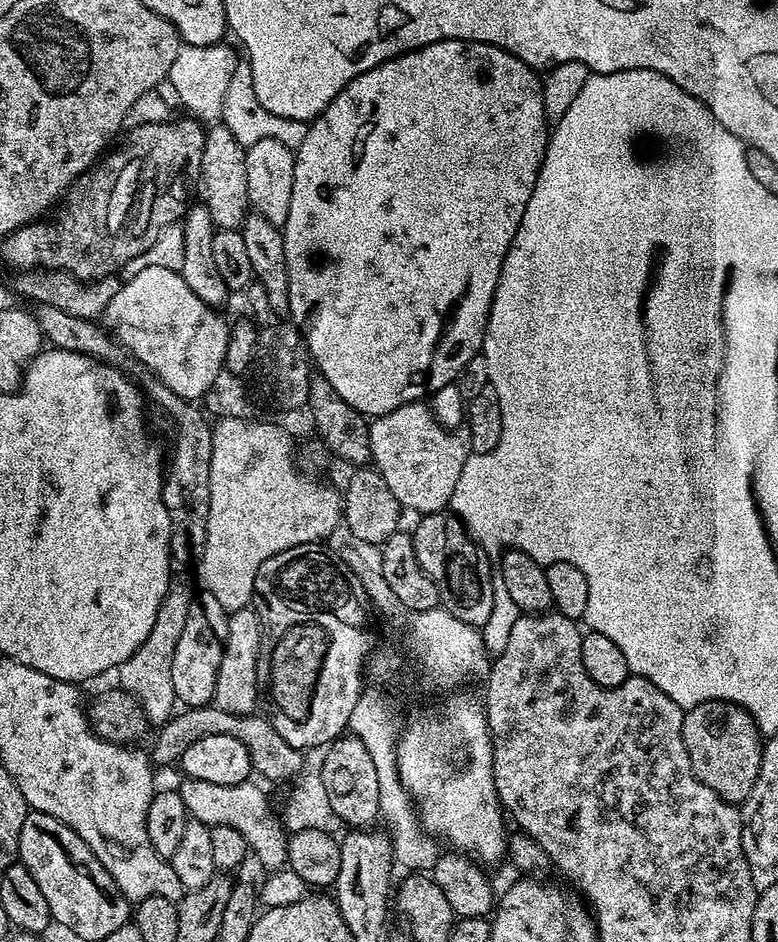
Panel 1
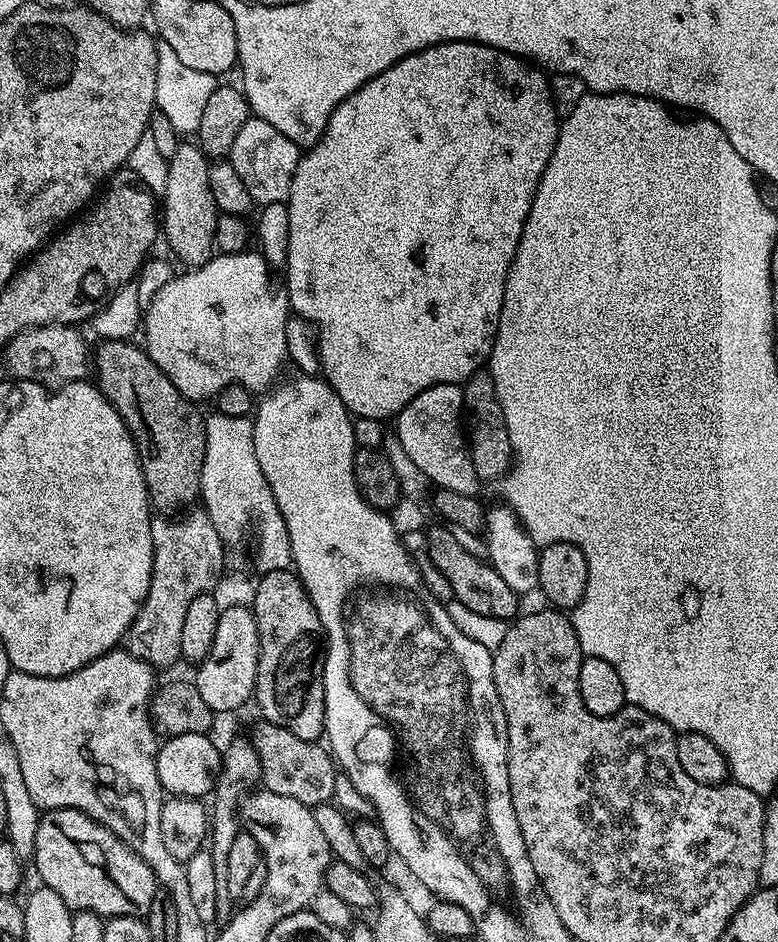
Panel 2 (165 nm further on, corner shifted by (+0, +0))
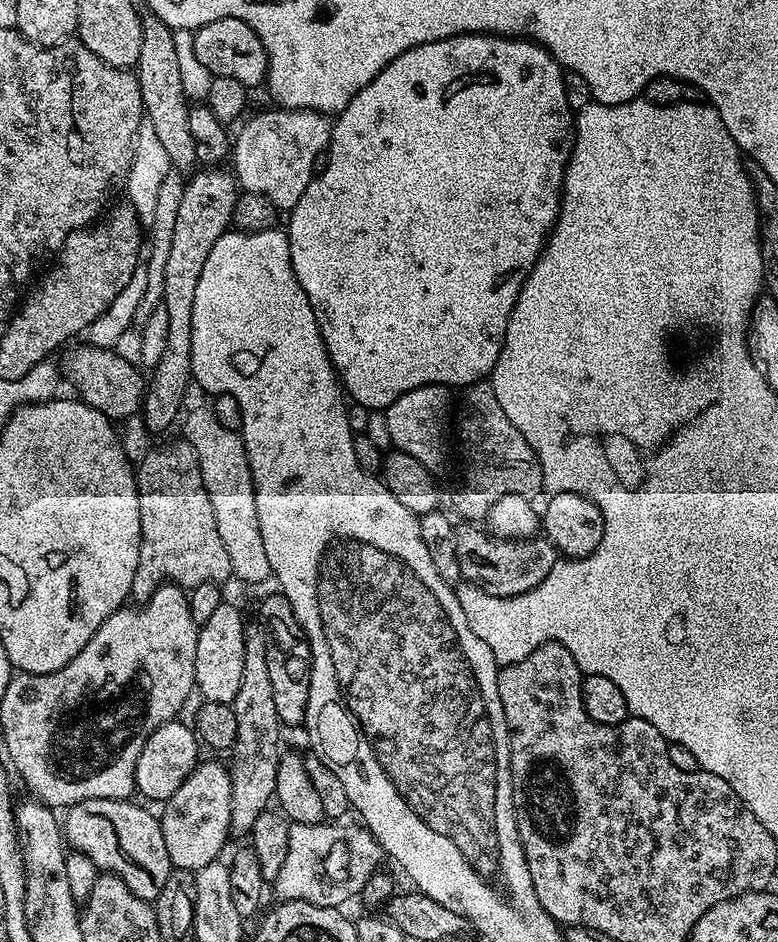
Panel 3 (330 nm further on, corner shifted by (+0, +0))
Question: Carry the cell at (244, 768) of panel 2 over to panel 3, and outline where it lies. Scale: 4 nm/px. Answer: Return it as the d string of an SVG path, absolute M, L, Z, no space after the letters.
M249 623L244 630L244 650L242 652L242 682L238 694L232 700L232 709L238 718L238 738L230 749L232 764L232 830L231 835L247 837L252 831L258 814L269 807L276 795L278 762L282 745L280 731L282 725L278 710L274 707L274 689L270 682L270 666L266 662L266 638L259 623Z

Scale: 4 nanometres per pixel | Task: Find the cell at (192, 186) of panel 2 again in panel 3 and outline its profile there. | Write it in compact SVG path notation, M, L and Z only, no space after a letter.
M151 14L142 19L142 50L134 65L136 81L142 90L144 114L158 133L158 142L166 146L173 169L188 174L197 167L194 134L190 134L190 100L184 97L184 72L180 69L180 52L176 49L177 33Z

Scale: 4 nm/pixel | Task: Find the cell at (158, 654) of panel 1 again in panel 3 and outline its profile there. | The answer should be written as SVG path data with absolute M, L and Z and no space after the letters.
M177 438L173 444L164 444L161 448L156 448L153 452L148 452L144 456L141 464L137 463L134 468L136 474L136 489L140 497L138 498L138 510L140 511L140 521L142 522L142 538L140 539L140 557L138 558L138 570L134 570L134 586L132 587L131 599L136 602L149 600L155 594L156 589L162 584L179 584L185 590L191 590L203 584L220 584L233 575L230 555L226 552L222 537L218 534L218 524L215 522L214 507L210 502L210 497L203 485L202 472L199 470L198 456L194 448L183 438Z

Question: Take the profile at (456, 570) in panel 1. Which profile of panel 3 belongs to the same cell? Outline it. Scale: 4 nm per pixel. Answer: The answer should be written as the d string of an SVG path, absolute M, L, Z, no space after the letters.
M472 522L461 523L456 536L458 567L463 583L473 584L478 591L503 602L511 602L516 596L534 590L534 586L554 570L558 559L556 547L546 538L497 539Z

